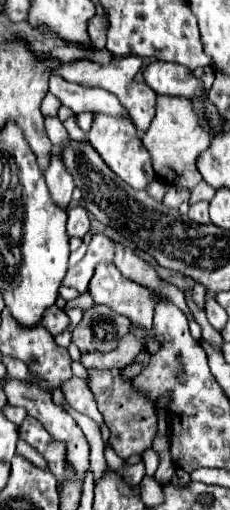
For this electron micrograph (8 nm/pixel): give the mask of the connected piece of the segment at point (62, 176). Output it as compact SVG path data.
M53 152L53 154L51 154L49 166L47 166L47 170L45 170L45 178L47 178L47 184L49 184L49 188L51 188L53 200L55 200L61 208L67 208L75 184L73 184L71 174L67 172L67 168L65 168L63 158L61 158L59 152Z

